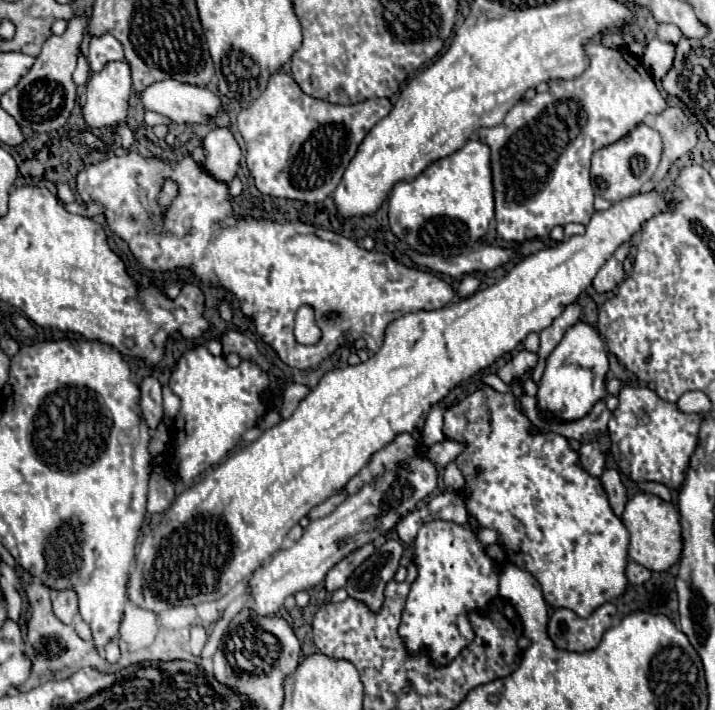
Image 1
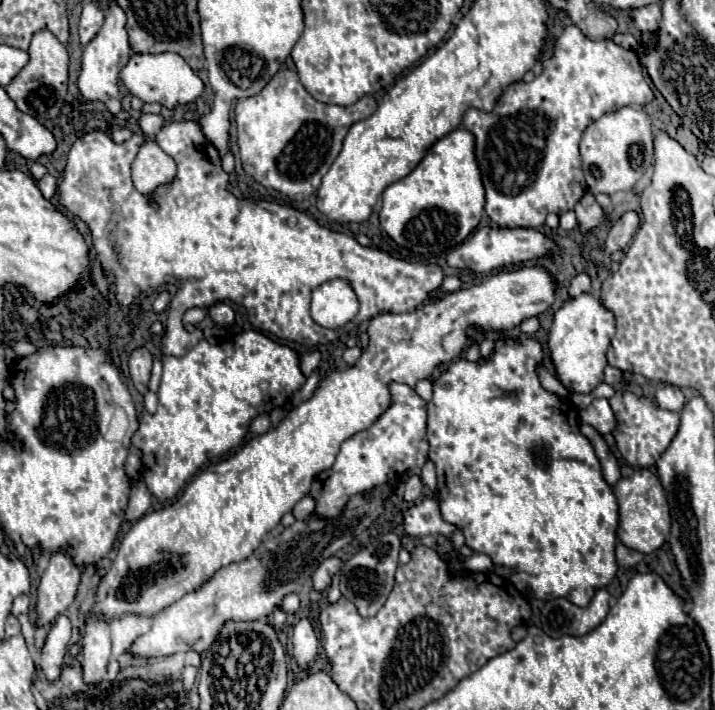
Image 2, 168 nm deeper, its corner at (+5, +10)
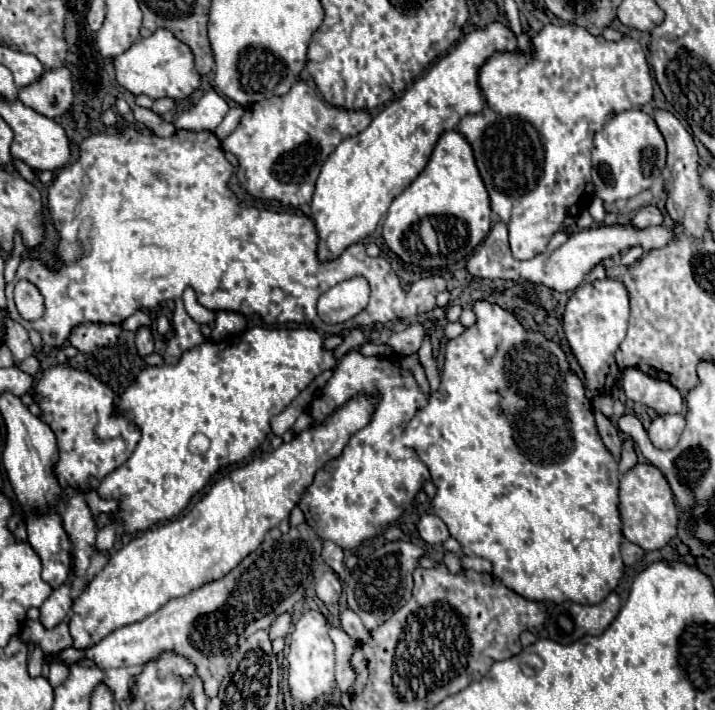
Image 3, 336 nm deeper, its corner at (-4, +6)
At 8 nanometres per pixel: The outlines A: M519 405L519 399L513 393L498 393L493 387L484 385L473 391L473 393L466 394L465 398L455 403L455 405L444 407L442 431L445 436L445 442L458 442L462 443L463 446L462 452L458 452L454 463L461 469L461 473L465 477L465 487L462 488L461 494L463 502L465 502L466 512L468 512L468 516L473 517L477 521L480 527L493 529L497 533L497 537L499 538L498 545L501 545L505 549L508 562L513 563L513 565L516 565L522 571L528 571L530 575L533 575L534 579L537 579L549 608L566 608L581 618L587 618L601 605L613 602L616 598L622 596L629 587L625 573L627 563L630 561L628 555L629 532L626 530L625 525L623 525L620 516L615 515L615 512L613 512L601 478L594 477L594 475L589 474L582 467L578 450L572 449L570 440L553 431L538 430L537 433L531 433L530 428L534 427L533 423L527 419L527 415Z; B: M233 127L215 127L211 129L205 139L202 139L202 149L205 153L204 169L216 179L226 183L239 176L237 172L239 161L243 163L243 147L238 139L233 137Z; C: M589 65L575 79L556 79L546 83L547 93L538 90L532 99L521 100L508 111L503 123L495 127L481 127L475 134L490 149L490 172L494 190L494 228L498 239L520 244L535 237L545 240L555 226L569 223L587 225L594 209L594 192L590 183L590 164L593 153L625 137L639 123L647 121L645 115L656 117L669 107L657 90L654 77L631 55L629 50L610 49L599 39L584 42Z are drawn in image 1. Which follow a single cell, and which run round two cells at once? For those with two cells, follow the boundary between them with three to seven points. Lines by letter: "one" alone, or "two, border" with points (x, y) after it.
A: one
B: one
C: one

